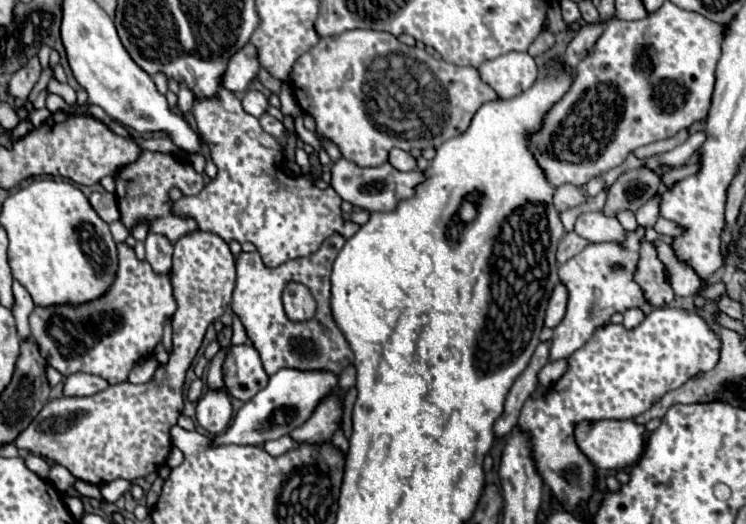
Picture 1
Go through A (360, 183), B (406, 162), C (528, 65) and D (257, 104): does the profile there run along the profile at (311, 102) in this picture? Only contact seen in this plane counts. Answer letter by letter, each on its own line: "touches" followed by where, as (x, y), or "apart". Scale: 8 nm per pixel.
A: touches (362, 165)
B: touches (396, 147)
C: touches (486, 83)
D: apart

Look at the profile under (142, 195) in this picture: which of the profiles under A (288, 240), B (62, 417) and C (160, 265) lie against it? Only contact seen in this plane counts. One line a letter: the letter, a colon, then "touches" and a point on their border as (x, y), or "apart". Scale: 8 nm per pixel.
A: touches (182, 217)
B: touches (183, 234)
C: touches (162, 234)

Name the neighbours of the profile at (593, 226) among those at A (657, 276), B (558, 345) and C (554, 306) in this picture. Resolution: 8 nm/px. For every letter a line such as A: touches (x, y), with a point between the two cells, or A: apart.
A: apart
B: touches (609, 240)
C: apart

